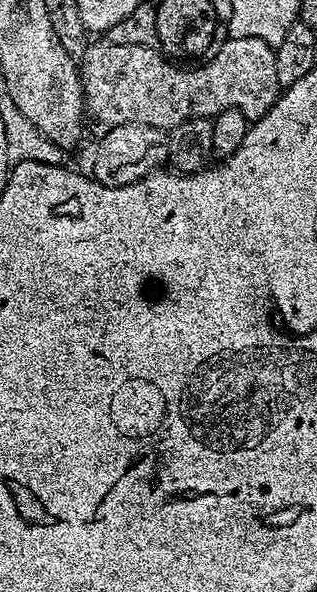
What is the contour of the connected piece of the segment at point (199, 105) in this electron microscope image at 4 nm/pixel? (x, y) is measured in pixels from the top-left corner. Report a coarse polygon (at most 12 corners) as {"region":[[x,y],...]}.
{"region":[[229,37],[195,67],[93,44],[84,104],[104,127],[171,131],[282,92],[276,50]]}

